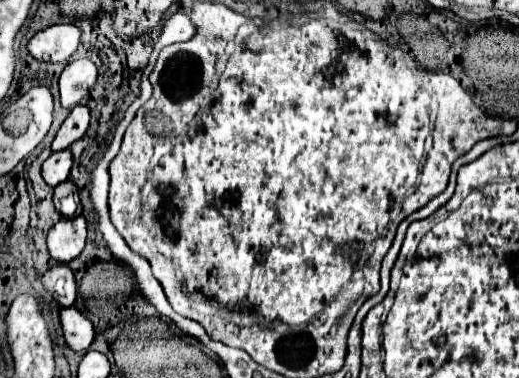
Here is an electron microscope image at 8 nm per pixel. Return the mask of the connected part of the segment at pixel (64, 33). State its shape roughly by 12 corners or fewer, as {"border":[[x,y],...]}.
{"border":[[59,23],[27,45],[39,61],[63,63],[81,45],[81,29]]}

